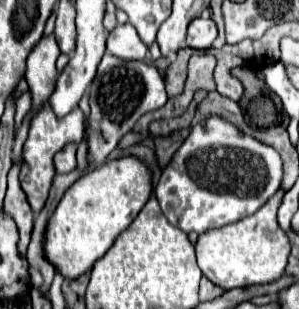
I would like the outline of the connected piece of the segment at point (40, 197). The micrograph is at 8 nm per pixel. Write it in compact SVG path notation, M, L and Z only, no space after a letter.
M46 103L38 115L32 119L32 125L30 125L30 131L28 131L28 139L24 143L24 165L22 165L22 171L20 171L20 183L22 183L22 189L28 197L28 203L34 211L34 215L38 215L42 211L42 207L46 205L46 199L48 199L48 193L50 193L50 187L54 183L54 177L56 177L56 171L54 171L54 155L68 143L80 143L84 137L84 113L80 109L74 109L72 113L68 113L66 117L62 119L56 119L50 105Z

